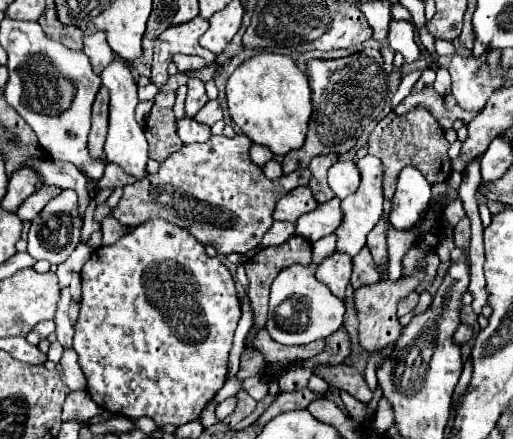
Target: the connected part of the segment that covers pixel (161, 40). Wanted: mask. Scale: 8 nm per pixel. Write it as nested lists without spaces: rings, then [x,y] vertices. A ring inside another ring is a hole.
[[[195,17],[187,23],[171,25],[155,39],[153,67],[151,67],[151,83],[159,89],[167,83],[167,65],[175,53],[185,55],[201,55],[209,65],[215,61],[215,55],[199,45],[199,37],[209,29],[209,21],[203,17]]]

